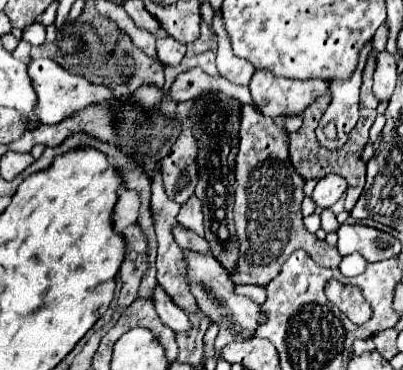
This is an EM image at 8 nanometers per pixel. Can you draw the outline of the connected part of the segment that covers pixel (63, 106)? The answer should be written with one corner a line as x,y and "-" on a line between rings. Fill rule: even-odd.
40,57
30,59
28,77
32,81
32,87
34,87
36,95
38,95
36,117
40,119
40,123
48,123
48,125
58,123
60,119
84,109
90,103
106,103
106,101
110,101
114,97
114,93
108,87
94,85
88,79
84,79
82,75
74,75
74,73
66,71
64,67
60,67
52,59
40,59

